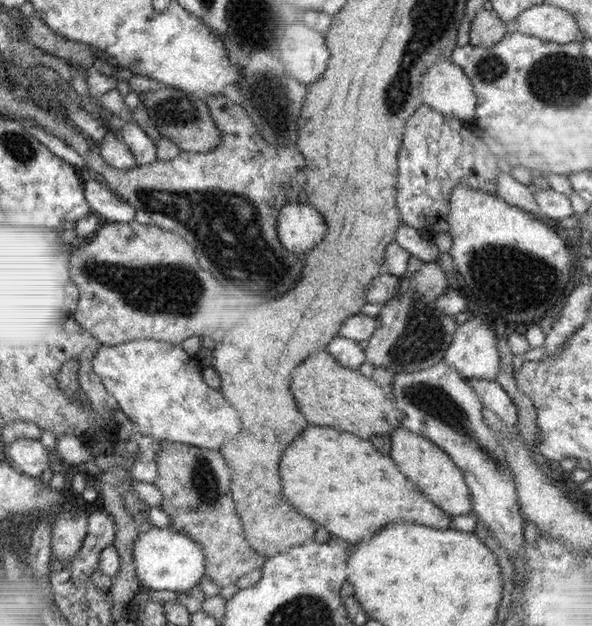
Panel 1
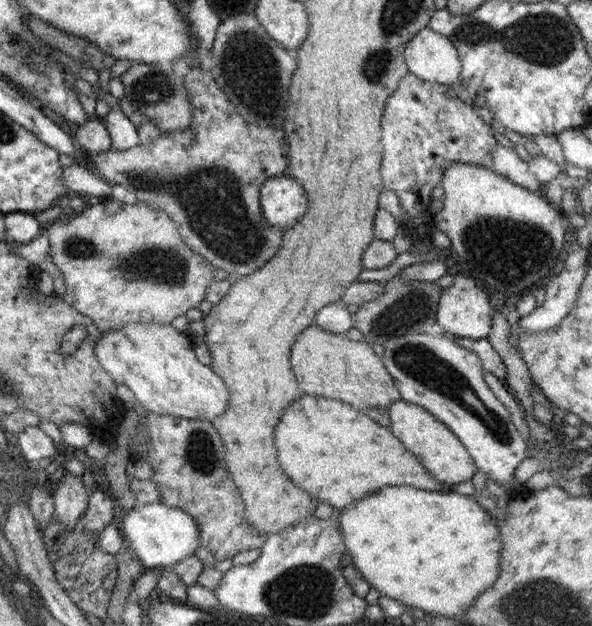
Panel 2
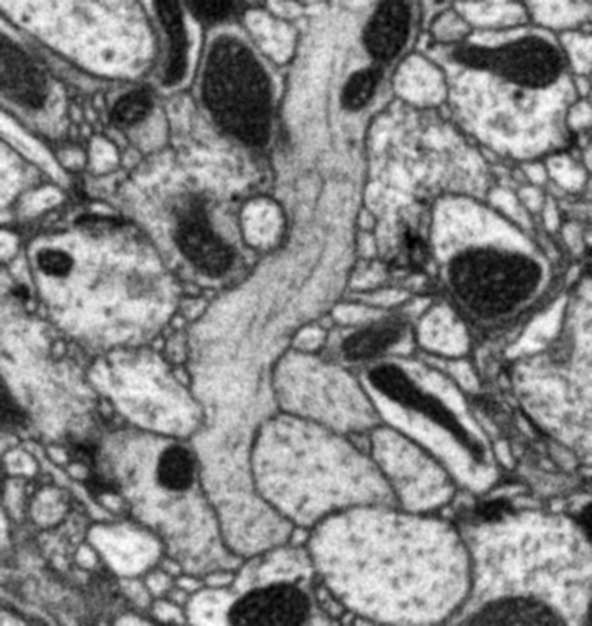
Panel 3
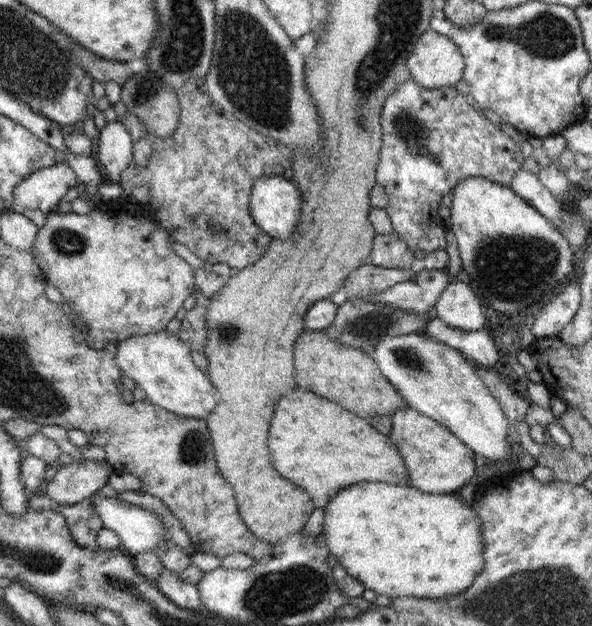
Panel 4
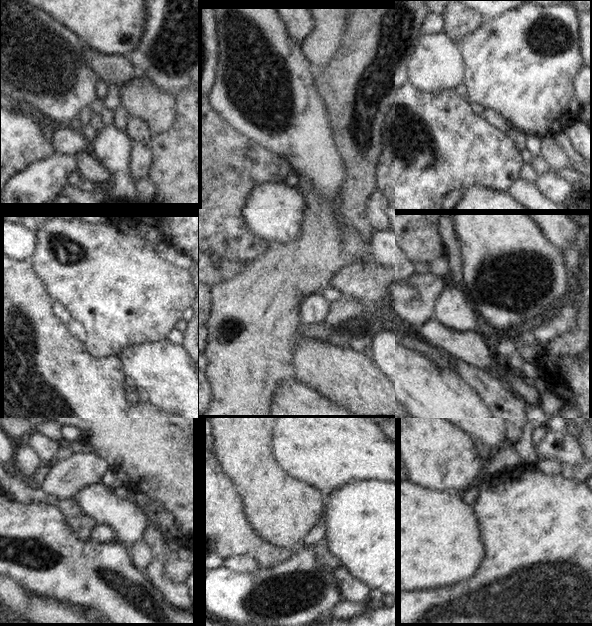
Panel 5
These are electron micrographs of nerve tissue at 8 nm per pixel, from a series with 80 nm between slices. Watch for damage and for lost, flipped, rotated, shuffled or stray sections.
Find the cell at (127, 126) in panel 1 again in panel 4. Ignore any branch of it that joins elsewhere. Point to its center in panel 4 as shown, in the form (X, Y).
(116, 147)

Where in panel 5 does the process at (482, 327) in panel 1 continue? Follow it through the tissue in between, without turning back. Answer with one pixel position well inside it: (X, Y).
(454, 309)

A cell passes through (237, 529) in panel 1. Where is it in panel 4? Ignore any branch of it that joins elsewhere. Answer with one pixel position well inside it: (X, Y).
(22, 356)

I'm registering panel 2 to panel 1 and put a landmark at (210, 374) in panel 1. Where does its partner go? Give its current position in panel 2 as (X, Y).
(205, 350)

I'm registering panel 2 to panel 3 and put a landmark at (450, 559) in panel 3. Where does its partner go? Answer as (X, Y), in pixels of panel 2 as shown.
(472, 536)

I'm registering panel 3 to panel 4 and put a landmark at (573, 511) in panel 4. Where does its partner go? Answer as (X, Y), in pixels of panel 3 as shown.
(551, 536)

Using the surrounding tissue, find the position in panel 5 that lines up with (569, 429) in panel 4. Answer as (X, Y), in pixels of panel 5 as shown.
(575, 425)

